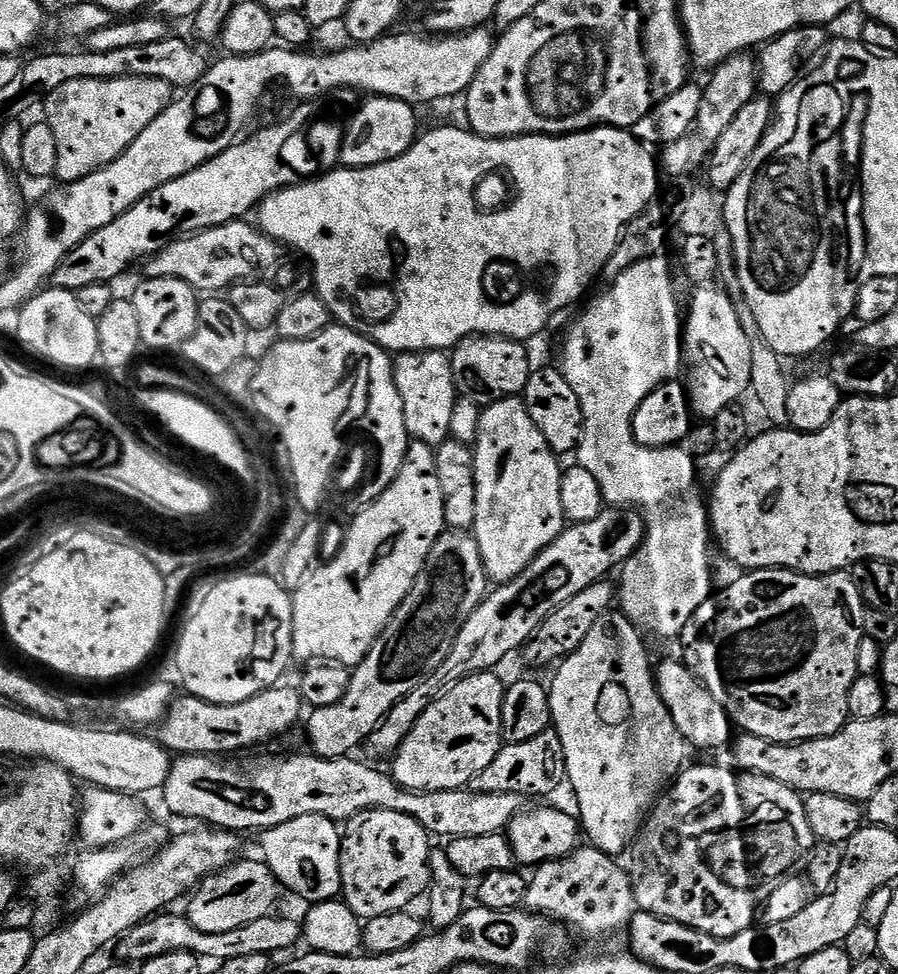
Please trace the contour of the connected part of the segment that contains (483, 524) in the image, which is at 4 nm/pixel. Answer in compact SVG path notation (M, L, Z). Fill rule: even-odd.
M509 398L487 405L480 413L476 454L476 523L474 535L482 554L484 573L493 585L514 579L537 554L554 542L566 527L560 493L560 473L557 453L550 450L546 438L534 426L523 399Z

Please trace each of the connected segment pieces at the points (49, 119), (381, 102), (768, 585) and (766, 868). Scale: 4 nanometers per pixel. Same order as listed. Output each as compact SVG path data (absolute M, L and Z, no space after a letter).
M154 78L117 80L75 80L58 86L43 101L43 119L50 126L56 143L55 179L60 184L78 182L114 162L135 142L138 134L167 110L174 90Z
M374 96L365 101L365 104L363 101L351 113L352 121L350 119L347 121L344 130L340 164L345 168L369 168L382 162L390 162L406 154L406 150L410 150L418 139L417 109L413 105L389 96Z
M758 568L749 571L742 579L729 584L727 588L719 589L710 599L702 602L702 606L698 606L694 618L690 618L690 622L686 622L684 633L678 637L678 644L684 647L682 663L699 678L700 682L706 686L706 690L710 690L710 694L714 694L714 698L718 698L720 705L728 712L728 719L741 733L766 738L770 742L779 744L798 744L802 740L817 740L833 736L850 719L848 695L850 686L856 681L857 675L861 671L860 647L866 644L865 607L858 586L847 571L827 572L824 576L808 576L804 572L790 572L786 568Z
M715 762L696 764L685 767L684 771L672 781L670 787L656 801L651 812L648 813L641 829L630 848L632 856L632 889L636 899L637 909L641 912L652 912L661 916L663 920L673 920L691 928L702 930L706 934L714 934L718 938L730 938L742 930L753 927L757 923L758 913L764 901L774 894L774 886L778 886L785 876L793 871L796 863L803 861L812 851L814 837L810 830L810 822L806 822L806 810L801 793L795 792L790 786L778 782L774 778L757 776L755 772L734 772L730 768L722 768Z

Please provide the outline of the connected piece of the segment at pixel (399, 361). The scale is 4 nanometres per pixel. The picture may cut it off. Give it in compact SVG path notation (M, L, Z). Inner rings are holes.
M401 352L392 365L398 398L402 398L402 418L412 440L433 446L450 437L450 421L458 399L452 373L452 358L442 352Z

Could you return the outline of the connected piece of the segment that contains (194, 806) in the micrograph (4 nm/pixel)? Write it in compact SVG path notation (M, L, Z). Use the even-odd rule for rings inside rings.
M315 754L308 756L272 756L269 760L260 760L249 768L239 768L231 764L231 759L214 756L180 756L175 761L162 789L164 804L176 816L185 816L188 820L204 820L205 825L217 830L227 830L237 834L265 830L281 826L292 818L304 814L324 815L335 822L347 822L351 816L371 808L394 810L394 814L406 814L428 831L429 837L448 836L449 841L458 838L482 838L482 834L503 833L508 823L525 807L525 797L518 794L486 794L471 790L442 790L441 792L411 792L393 780L387 771L371 768L371 763L363 764L356 758L327 760Z

